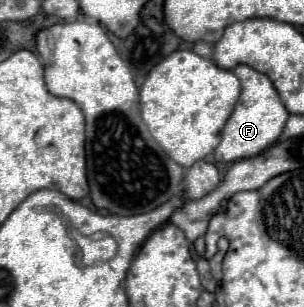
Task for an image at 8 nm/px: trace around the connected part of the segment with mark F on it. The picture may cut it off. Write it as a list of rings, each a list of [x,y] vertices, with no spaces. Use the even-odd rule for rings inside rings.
[[[239,65],[233,69],[233,73],[239,77],[241,81],[241,97],[235,105],[233,115],[229,117],[223,135],[221,135],[221,143],[215,149],[215,161],[217,163],[231,163],[231,161],[239,161],[245,157],[253,157],[259,155],[263,149],[271,147],[273,143],[277,143],[279,135],[285,129],[287,123],[287,109],[283,107],[277,89],[273,87],[271,79],[247,65]]]

